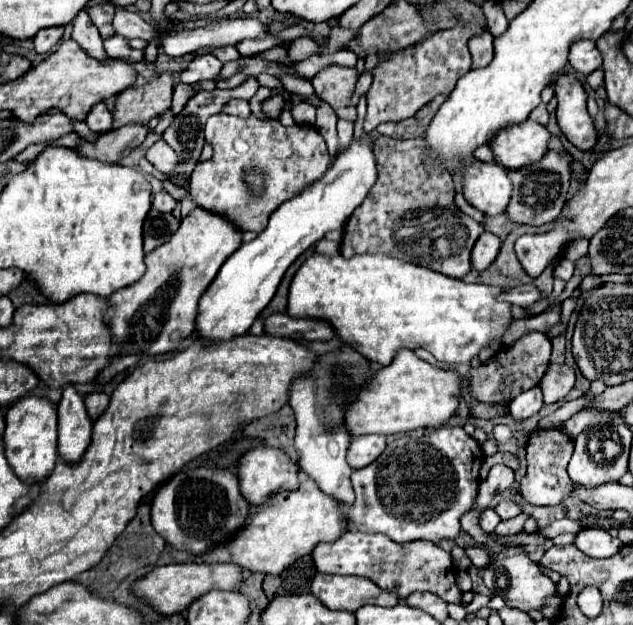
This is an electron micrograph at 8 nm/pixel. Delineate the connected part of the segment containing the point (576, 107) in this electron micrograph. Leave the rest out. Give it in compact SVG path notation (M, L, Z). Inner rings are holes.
M559 75L555 85L557 123L563 135L581 151L597 143L593 119L587 113L587 93L575 75Z

